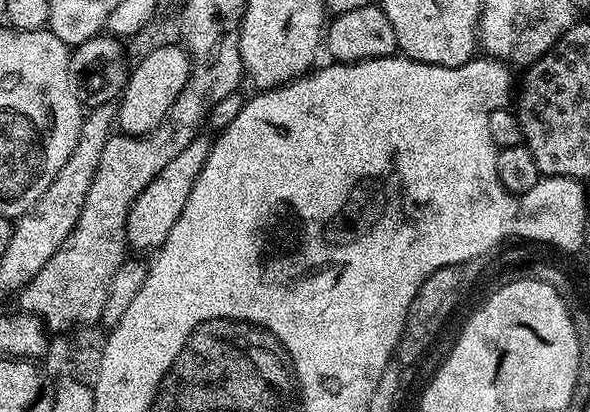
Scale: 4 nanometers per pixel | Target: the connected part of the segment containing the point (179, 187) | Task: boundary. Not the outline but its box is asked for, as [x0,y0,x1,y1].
[126,138,210,252]

